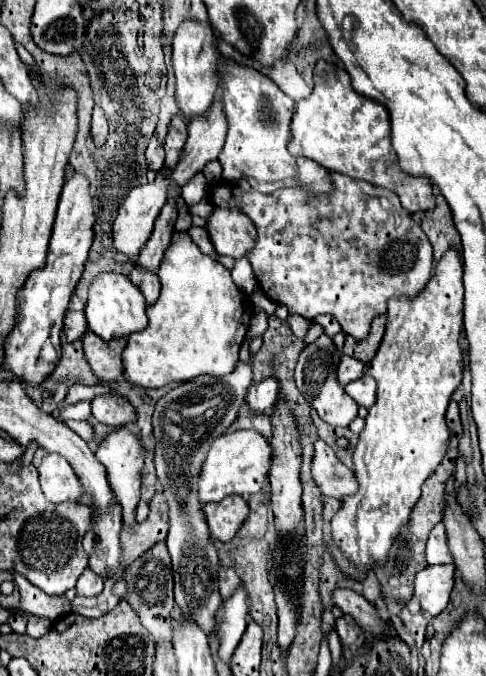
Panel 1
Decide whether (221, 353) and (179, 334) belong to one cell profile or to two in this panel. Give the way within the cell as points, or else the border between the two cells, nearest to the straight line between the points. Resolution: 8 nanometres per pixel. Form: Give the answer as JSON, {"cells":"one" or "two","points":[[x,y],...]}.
{"cells":"one","points":[[200,343]]}

